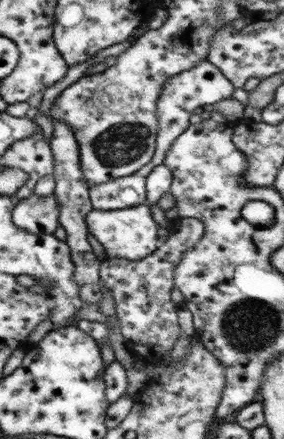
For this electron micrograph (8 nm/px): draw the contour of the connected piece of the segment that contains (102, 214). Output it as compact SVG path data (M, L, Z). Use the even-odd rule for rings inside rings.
M145 203L122 210L94 210L85 218L89 232L96 237L107 252L108 258L120 257L137 261L152 254L160 245L158 223L152 219L151 210Z

